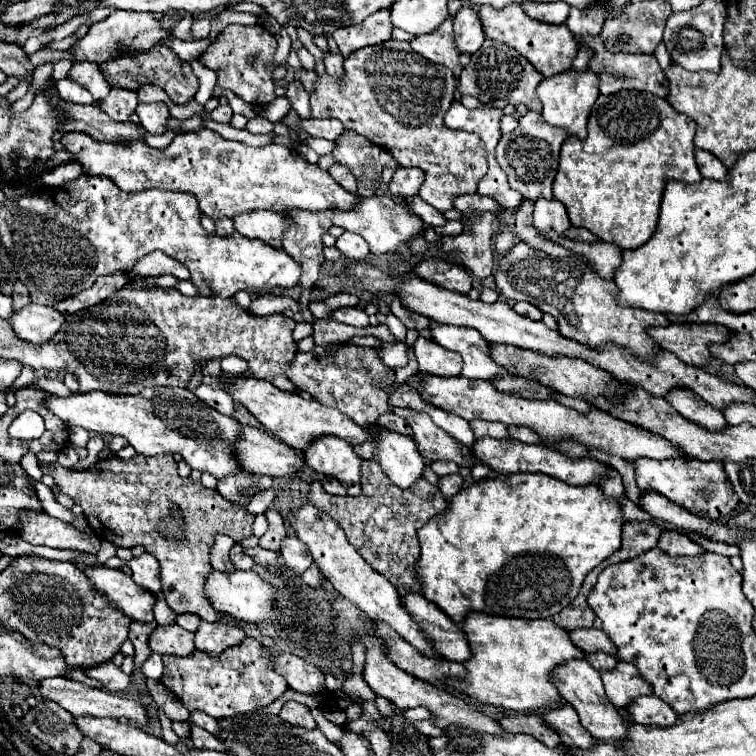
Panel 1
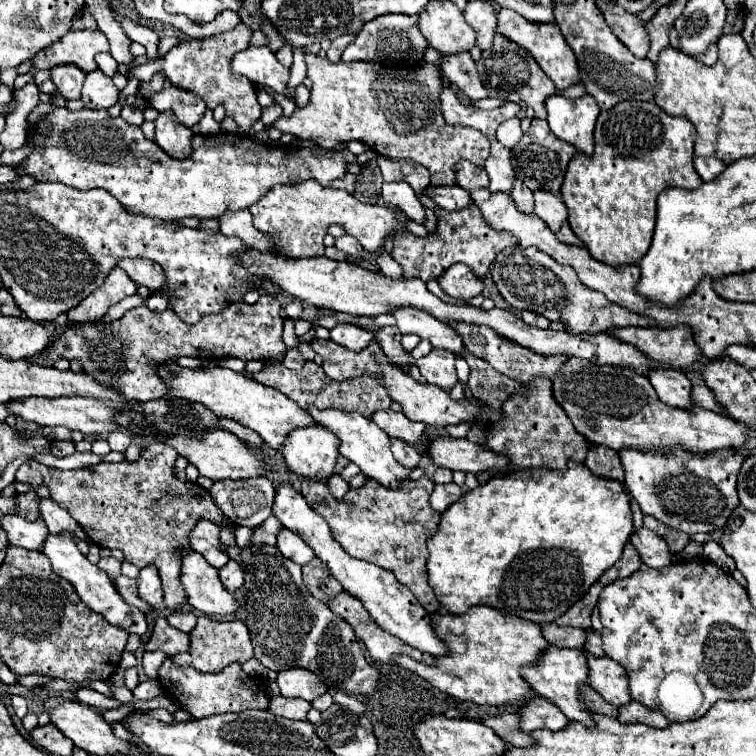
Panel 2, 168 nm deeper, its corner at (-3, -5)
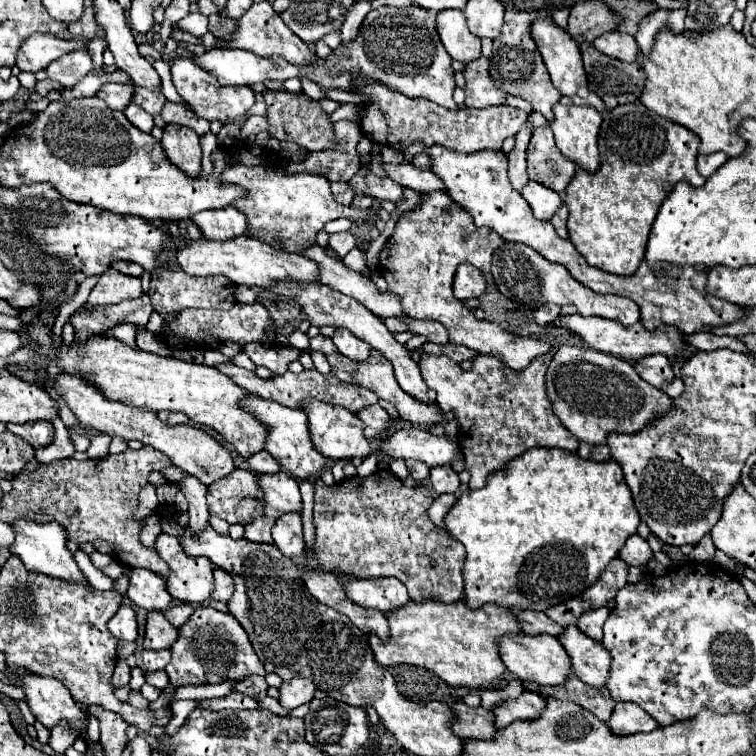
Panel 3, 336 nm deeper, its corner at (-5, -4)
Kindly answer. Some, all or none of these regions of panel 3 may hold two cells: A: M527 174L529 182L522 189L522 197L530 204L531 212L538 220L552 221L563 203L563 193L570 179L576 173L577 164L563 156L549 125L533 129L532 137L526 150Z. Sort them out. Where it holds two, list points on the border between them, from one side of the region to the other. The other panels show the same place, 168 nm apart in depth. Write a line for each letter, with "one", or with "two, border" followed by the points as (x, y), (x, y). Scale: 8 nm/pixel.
A: two, border (529, 181), (533, 180), (542, 183), (561, 196)

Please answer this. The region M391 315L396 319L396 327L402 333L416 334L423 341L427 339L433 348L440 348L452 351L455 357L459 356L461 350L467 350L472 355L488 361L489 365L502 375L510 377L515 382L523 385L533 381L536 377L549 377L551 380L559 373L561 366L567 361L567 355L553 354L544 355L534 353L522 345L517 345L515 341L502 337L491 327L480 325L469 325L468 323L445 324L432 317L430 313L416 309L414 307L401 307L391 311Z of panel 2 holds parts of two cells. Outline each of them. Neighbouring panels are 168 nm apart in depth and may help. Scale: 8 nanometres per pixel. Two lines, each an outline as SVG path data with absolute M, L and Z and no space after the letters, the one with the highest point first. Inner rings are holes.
M401 307L391 311L391 315L396 318L396 327L402 335L416 334L422 341L427 339L433 348L452 351L455 357L459 356L461 350L465 350L460 335L449 324L442 323L426 311Z
M451 323L449 327L460 335L465 350L476 357L480 357L480 359L484 359L484 361L488 361L489 365L497 372L510 377L521 385L540 376L549 377L553 380L556 373L559 373L561 366L567 361L567 355L563 354L544 355L534 353L531 349L517 345L515 341L497 334L496 330L491 329L491 327L469 325L468 323Z

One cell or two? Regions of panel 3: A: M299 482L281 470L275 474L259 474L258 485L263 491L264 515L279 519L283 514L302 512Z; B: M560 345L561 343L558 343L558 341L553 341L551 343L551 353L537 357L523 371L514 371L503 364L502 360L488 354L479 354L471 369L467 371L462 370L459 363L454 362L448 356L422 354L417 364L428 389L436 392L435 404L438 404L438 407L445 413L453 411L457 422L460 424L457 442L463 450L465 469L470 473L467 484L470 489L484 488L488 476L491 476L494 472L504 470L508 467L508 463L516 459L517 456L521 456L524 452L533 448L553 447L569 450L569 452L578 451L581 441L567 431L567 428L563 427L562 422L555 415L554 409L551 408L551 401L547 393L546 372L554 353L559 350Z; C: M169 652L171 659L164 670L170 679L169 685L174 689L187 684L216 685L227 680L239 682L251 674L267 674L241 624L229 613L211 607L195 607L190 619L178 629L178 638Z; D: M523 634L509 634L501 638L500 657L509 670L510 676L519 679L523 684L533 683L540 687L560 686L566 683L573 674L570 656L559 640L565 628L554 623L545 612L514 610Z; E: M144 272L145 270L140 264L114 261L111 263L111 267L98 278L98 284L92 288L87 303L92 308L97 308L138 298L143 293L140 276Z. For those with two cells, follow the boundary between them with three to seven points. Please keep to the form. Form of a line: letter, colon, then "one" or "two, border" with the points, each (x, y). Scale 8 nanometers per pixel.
A: one
B: one
C: one
D: two, border (523, 633), (530, 635), (549, 633), (558, 637)
E: two, border (110, 267), (125, 273), (139, 278)

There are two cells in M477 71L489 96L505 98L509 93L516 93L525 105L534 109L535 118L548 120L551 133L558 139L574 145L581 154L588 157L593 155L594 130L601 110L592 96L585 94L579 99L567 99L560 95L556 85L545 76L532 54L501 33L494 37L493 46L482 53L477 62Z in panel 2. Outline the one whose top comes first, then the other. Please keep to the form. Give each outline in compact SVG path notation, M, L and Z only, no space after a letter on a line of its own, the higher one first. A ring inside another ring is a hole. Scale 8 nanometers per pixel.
M497 33L493 39L493 46L484 51L478 60L477 71L489 96L505 98L509 93L516 93L525 105L534 109L535 118L547 120L545 101L558 90L526 49Z
M556 92L545 101L545 107L551 133L591 157L595 148L594 130L601 112L593 97L585 94L579 99L567 99Z

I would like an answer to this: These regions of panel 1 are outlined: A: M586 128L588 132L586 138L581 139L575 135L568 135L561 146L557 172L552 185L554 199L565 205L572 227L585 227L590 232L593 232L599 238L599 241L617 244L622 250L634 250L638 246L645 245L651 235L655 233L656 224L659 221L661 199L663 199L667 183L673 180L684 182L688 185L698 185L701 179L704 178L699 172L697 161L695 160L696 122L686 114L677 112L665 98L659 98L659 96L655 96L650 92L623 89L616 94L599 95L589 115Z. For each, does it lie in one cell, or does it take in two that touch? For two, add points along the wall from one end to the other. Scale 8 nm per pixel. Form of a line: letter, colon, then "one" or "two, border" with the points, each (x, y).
A: one

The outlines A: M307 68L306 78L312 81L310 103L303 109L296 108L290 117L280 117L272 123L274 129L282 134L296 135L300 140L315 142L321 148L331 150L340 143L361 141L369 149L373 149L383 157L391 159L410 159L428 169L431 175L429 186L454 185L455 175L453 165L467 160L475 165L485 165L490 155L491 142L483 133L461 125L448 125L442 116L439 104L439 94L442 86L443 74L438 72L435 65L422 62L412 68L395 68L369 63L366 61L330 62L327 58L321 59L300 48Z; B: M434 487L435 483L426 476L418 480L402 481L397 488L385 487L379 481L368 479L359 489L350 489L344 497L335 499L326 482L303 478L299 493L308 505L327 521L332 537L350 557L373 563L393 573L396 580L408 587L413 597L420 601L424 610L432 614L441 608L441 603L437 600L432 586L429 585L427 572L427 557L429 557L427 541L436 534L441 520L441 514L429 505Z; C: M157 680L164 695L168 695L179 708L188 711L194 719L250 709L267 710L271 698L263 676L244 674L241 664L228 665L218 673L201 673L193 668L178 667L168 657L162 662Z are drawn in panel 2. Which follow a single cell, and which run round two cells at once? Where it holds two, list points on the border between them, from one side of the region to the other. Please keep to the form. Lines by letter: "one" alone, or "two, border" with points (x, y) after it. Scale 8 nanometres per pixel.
A: one
B: one
C: one

